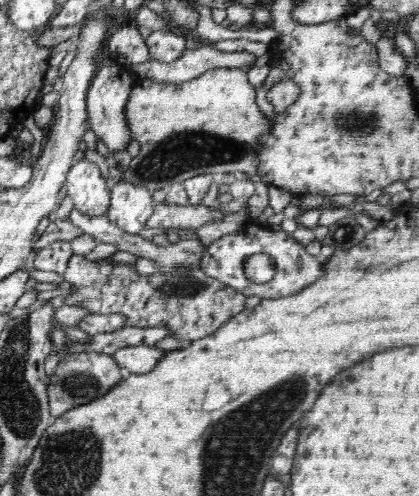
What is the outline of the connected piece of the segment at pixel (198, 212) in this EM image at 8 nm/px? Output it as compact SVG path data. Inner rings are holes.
M166 200L155 205L154 211L142 228L198 228L205 223L222 218L222 211L216 211L213 207L192 206L190 204L181 206L168 204Z

